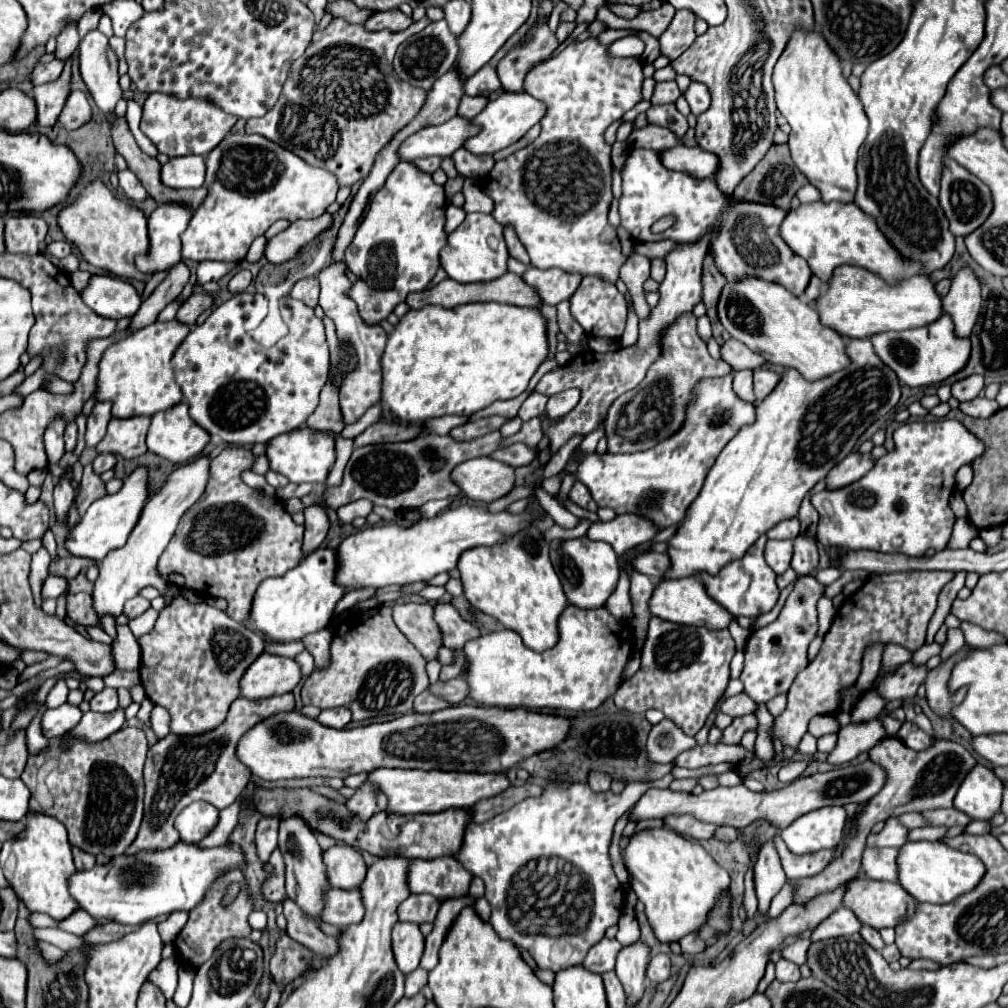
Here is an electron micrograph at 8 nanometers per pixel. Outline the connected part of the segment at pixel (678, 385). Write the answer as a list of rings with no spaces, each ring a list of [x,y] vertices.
[[[693,313],[681,315],[681,319],[665,331],[665,339],[661,339],[661,359],[649,367],[645,379],[633,391],[617,397],[613,407],[609,407],[609,415],[605,419],[609,453],[647,451],[669,435],[675,435],[681,423],[685,423],[685,411],[693,399],[695,383],[705,377],[721,377],[729,373],[731,367],[725,361],[715,361],[709,355],[705,343],[697,335],[695,321],[697,317]]]

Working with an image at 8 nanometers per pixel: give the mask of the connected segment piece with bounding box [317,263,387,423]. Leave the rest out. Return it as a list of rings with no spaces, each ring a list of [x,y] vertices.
[[[333,263],[327,269],[323,269],[317,275],[317,279],[321,283],[319,305],[323,307],[325,315],[329,319],[333,319],[333,323],[337,327],[337,337],[351,341],[355,351],[357,351],[359,365],[357,365],[357,369],[353,373],[349,373],[343,379],[343,385],[341,385],[343,419],[345,419],[345,423],[355,423],[371,405],[379,403],[379,397],[381,397],[381,355],[383,355],[383,349],[385,349],[385,343],[387,343],[387,335],[385,335],[383,327],[379,327],[379,325],[369,327],[359,317],[357,305],[347,297],[351,281],[345,277],[345,269],[347,269],[345,263]]]

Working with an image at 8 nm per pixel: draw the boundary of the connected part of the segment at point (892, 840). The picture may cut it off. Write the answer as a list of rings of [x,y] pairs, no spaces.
[[[887,819],[885,821],[885,827],[879,835],[869,835],[867,837],[867,845],[869,847],[903,847],[903,843],[907,841],[907,835],[909,835],[909,829],[903,827],[899,823],[899,819]]]

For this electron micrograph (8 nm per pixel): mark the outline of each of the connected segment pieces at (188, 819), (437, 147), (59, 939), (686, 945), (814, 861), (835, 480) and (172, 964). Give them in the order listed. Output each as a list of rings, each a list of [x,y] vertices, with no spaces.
[[[205,801],[191,803],[181,811],[181,815],[177,815],[175,827],[179,831],[179,839],[183,843],[199,843],[217,825],[217,817],[219,811],[213,805]]]
[[[455,115],[453,119],[441,125],[425,127],[415,135],[411,135],[409,139],[405,139],[399,149],[399,155],[405,161],[431,155],[451,157],[457,149],[465,145],[465,139],[471,139],[473,135],[477,135],[477,131],[481,131],[481,127],[473,127],[469,119]]]
[[[35,928],[34,936],[36,939],[49,942],[64,951],[80,948],[84,943],[80,936],[53,928]]]
[[[687,935],[685,939],[679,941],[679,945],[681,945],[683,953],[689,953],[689,955],[701,953],[701,951],[705,951],[705,947],[707,947],[705,939],[701,939],[701,937],[697,937],[697,935]]]
[[[775,837],[775,847],[779,851],[787,879],[801,879],[821,873],[829,865],[835,853],[835,849],[829,849],[829,851],[815,851],[807,855],[795,855],[785,847],[785,843],[779,837]]]
[[[853,451],[851,455],[847,455],[837,467],[833,467],[833,471],[829,471],[827,475],[827,489],[835,489],[835,487],[845,487],[855,483],[857,479],[861,479],[871,467],[875,465],[875,457],[871,453],[857,453]]]
[[[176,956],[164,959],[148,975],[147,980],[159,987],[167,999],[171,999],[178,985],[178,968]]]

